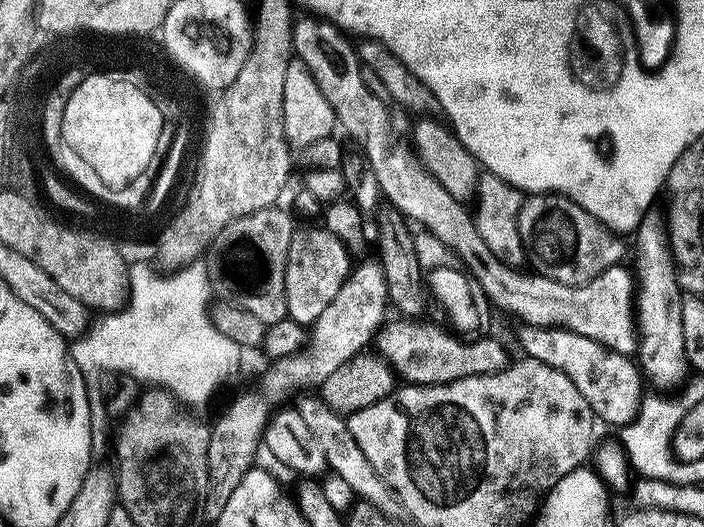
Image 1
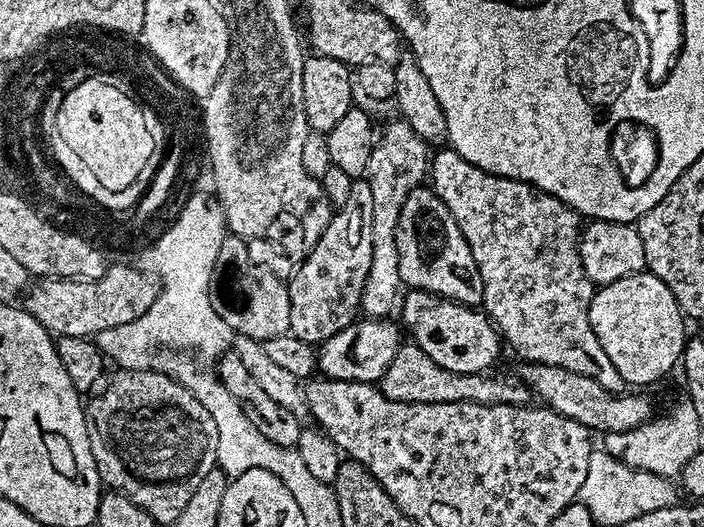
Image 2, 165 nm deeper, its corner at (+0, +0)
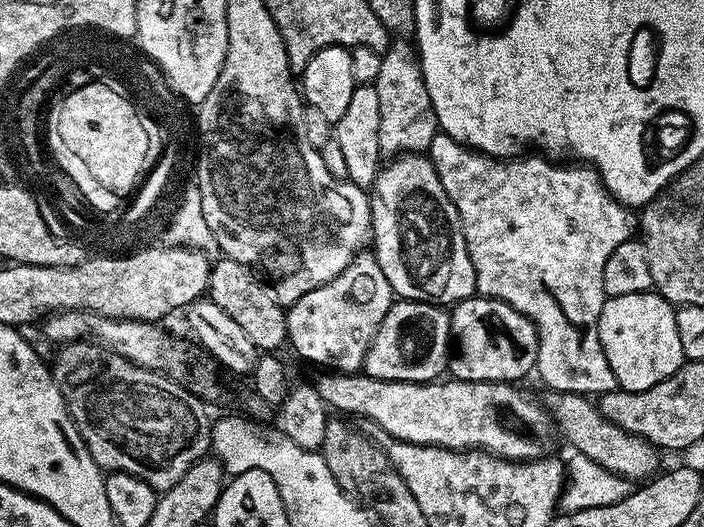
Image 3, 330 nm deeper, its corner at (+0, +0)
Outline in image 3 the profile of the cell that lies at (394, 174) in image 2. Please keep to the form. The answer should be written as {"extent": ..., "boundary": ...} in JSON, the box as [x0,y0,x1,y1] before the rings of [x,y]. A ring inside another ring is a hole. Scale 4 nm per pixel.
{"extent":[374,42,438,158],"boundary":[[[408,42],[389,43],[382,53],[382,67],[378,69],[374,83],[378,90],[378,146],[381,153],[388,158],[427,153],[430,142],[438,135],[438,125],[417,49]]]}

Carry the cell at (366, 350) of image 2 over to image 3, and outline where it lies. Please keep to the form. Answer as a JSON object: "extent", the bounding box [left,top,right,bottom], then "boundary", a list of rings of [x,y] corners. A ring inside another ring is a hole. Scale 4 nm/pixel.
{"extent":[363,299,451,384],"boundary":[[[397,299],[386,318],[382,318],[382,326],[366,350],[363,375],[411,384],[427,384],[441,379],[450,359],[451,331],[449,313],[441,305],[429,304],[427,300]]]}

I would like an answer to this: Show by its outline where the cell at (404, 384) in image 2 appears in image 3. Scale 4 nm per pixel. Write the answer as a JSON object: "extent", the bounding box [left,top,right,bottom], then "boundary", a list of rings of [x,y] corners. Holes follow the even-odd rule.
{"extent":[542,391,661,482],"boundary":[[[545,391],[542,403],[548,409],[548,414],[559,433],[576,447],[575,451],[581,456],[598,462],[600,466],[623,476],[633,482],[644,482],[655,477],[661,471],[661,449],[655,448],[650,442],[622,430],[622,426],[614,426],[607,420],[599,407],[589,397],[579,396],[577,392]]]}

